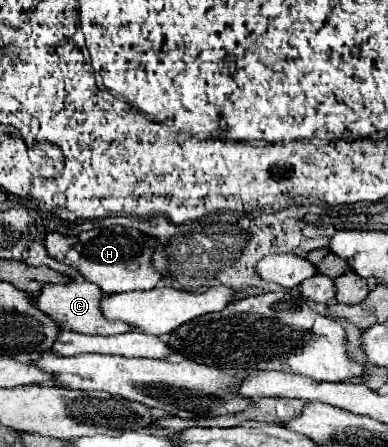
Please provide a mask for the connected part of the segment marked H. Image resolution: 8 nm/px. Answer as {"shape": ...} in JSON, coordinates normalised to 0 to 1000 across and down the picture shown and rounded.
{"shape":[[[278,506],[263,515],[227,515],[216,519],[211,555],[201,528],[165,528],[139,519],[119,528],[119,555],[134,577],[170,595],[201,600],[227,631],[253,635],[273,658],[387,649],[418,626],[418,613],[392,595],[392,573],[407,555],[407,537],[351,510]]]}

